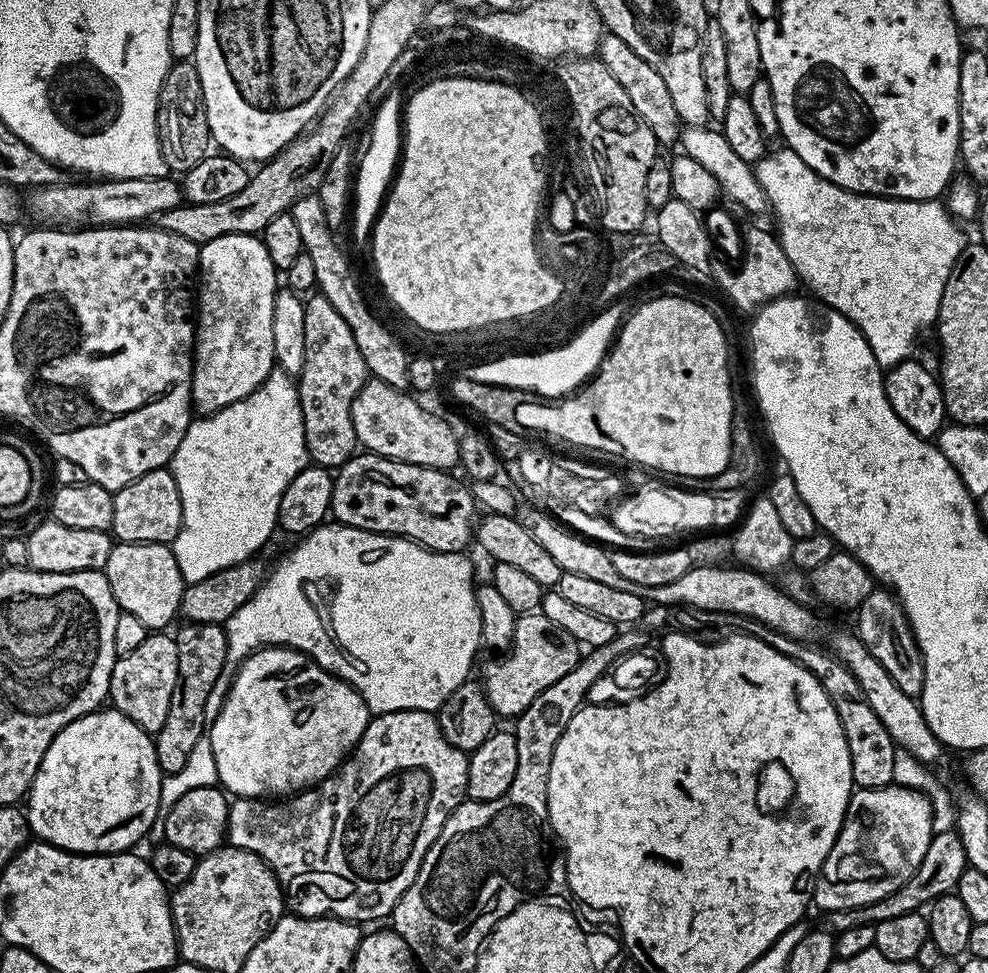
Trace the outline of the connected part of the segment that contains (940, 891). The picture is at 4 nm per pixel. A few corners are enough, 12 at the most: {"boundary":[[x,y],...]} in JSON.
{"boundary":[[933,835],[915,875],[870,906],[824,912],[833,934],[919,911],[955,893],[962,838]]}

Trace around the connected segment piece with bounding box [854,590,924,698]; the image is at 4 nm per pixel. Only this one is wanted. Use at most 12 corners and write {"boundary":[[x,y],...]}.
{"boundary":[[873,590],[854,631],[903,692],[920,697],[924,659],[904,608]]}

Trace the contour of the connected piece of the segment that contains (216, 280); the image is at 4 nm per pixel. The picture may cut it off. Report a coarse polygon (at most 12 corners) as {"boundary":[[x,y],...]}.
{"boundary":[[259,235],[200,245],[192,406],[273,372],[278,270]]}

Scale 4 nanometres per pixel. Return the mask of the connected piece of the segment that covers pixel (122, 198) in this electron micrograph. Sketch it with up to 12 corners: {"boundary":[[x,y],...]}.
{"boundary":[[171,175],[33,187],[48,226],[136,226],[179,205]]}

